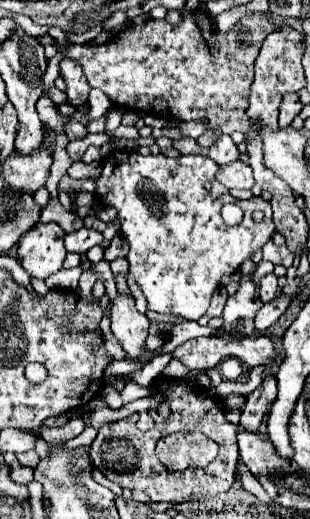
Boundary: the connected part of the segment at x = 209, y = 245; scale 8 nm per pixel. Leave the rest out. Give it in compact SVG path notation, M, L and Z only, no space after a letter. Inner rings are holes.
M115 151L115 153L111 153L111 155L103 161L103 169L101 169L101 173L95 177L95 193L93 193L93 197L95 197L97 203L111 205L111 207L115 207L115 209L119 211L121 235L123 235L123 239L125 239L125 241L129 243L129 247L131 247L131 249L129 249L129 255L127 255L129 275L137 281L139 289L143 291L143 295L145 295L145 299L147 299L147 309L151 309L151 311L157 311L157 313L175 313L175 315L181 315L181 317L185 317L185 319L189 319L189 321L197 321L201 315L205 315L213 293L221 287L221 281L223 281L225 277L233 275L235 271L239 271L241 263L243 263L245 259L249 259L257 249L261 249L267 241L271 241L273 235L275 235L275 231L277 231L275 225L273 225L273 219L271 219L271 205L269 205L269 201L265 201L265 199L261 199L261 197L255 197L255 199L251 199L251 201L237 201L235 197L231 197L229 189L217 181L219 169L221 169L221 167L219 167L211 157L205 157L205 155L181 155L179 159L171 159L171 157L161 155L161 153L159 153L159 155L141 155L141 153L137 153L137 151ZM225 203L237 203L237 205L241 205L241 209L245 211L245 217L243 217L243 221L241 221L237 227L227 227L227 225L223 223L219 211L221 211L221 207L223 207ZM255 211L261 211L261 213L263 213L263 219L261 219L261 221L255 221L255 217L253 217Z

